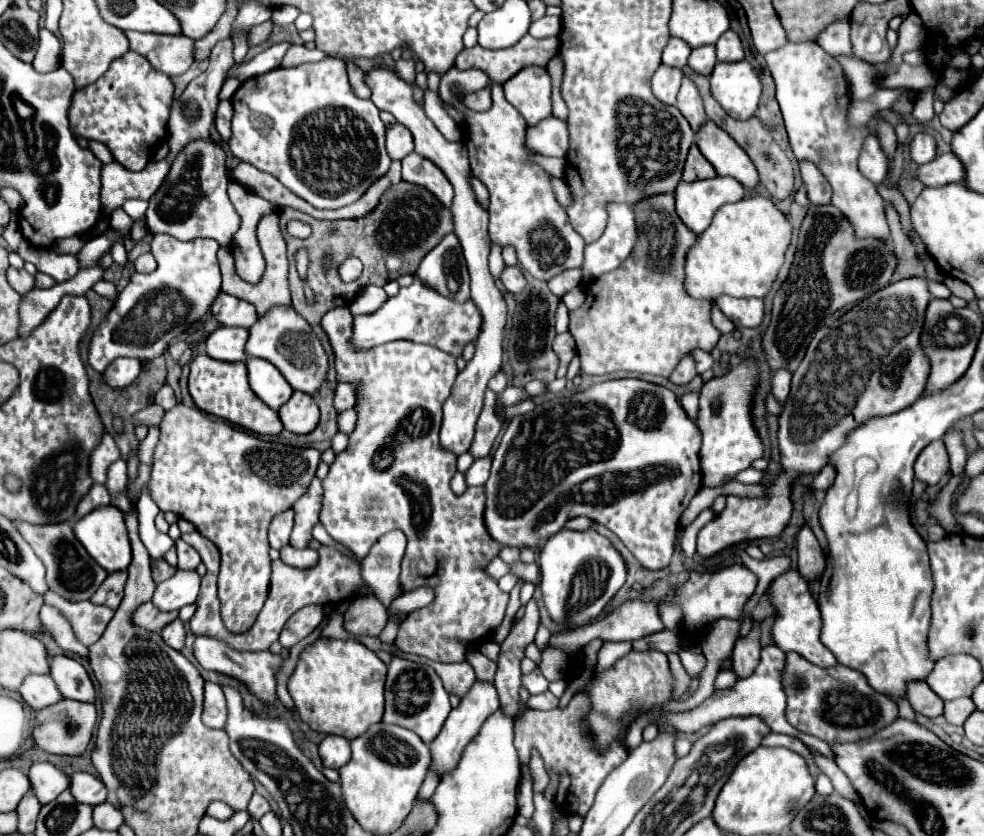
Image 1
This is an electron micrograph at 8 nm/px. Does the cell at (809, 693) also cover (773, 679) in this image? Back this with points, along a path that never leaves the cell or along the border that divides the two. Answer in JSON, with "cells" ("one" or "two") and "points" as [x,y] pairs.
{"cells":"two","points":[[786,652],[783,685],[786,693],[787,721],[799,731],[819,738],[831,746]]}

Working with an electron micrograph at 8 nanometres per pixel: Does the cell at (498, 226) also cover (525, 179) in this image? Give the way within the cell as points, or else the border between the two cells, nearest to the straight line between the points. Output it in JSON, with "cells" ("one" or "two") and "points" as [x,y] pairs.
{"cells":"one","points":[[517,203]]}

